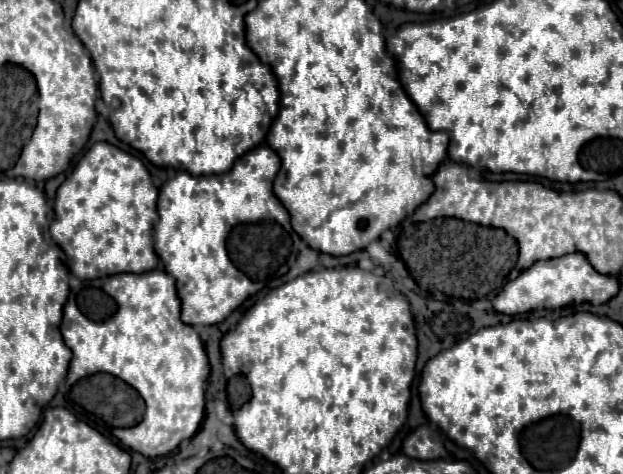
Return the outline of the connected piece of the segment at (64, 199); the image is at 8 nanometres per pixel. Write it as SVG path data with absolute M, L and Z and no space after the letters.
M104 141L94 143L80 159L72 175L60 185L54 201L56 221L50 225L50 235L66 253L70 271L80 279L98 279L116 273L144 273L156 269L160 263L154 251L154 223L158 221L156 197L158 189L152 185L142 159L116 145Z

